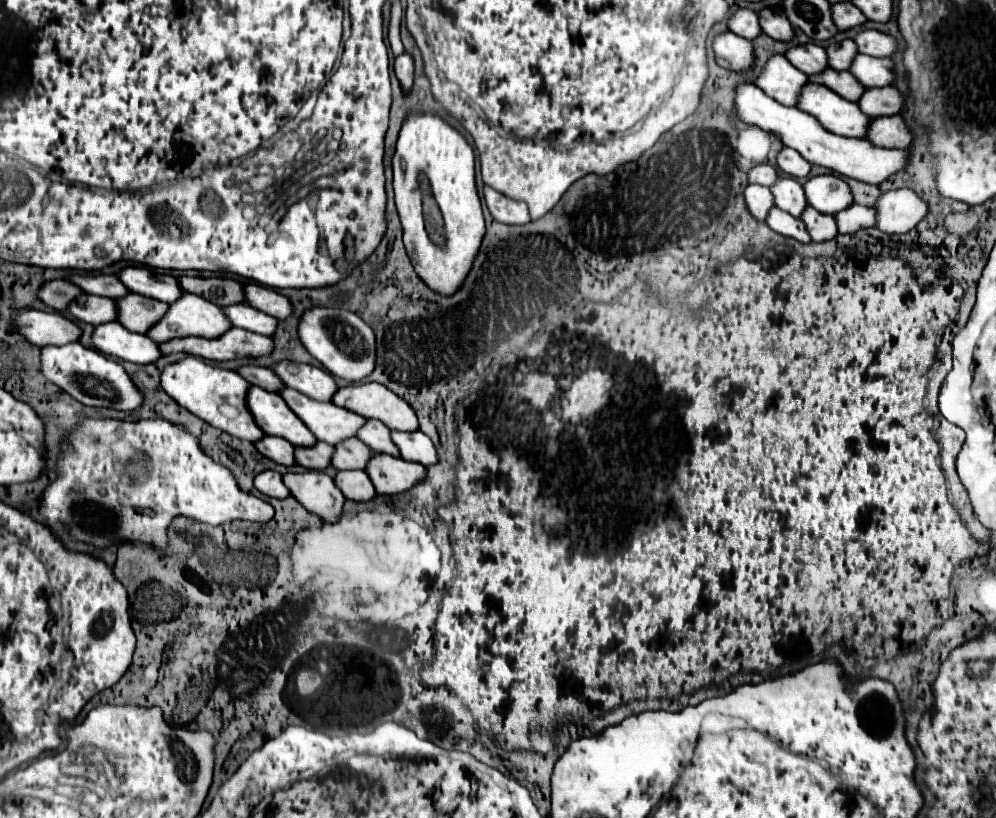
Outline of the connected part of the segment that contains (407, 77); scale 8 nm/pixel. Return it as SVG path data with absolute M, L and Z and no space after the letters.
M401 54L395 60L395 76L401 82L403 92L409 94L411 86L413 86L413 58L409 54Z

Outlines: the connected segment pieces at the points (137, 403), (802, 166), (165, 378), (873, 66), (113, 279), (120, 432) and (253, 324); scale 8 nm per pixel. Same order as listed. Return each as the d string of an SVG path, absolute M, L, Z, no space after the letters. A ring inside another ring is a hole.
M79 342L41 348L41 366L47 380L61 386L65 392L69 392L75 400L79 400L85 406L113 408L125 412L137 410L143 404L143 394L139 392L139 388L133 384L133 380L127 376L125 368L119 362L107 358L97 350L89 350Z
M783 148L783 150L779 152L779 156L777 156L777 166L779 166L783 172L795 176L795 178L805 178L805 176L809 174L809 170L811 170L811 164L809 164L799 152L795 152L795 150L791 150L791 148Z
M185 356L181 362L169 364L165 368L165 372L161 374L161 386L179 406L187 408L191 414L199 416L219 430L225 430L235 438L255 442L265 436L247 408L247 388L251 388L251 384L247 384L247 380L243 380L233 370L211 366L197 356Z
M857 54L851 66L851 74L867 88L893 86L897 78L891 58L873 58L867 54Z
M73 276L69 278L73 284L77 284L83 292L87 294L97 294L97 296L109 296L109 298L119 298L127 296L129 288L117 278L117 276Z
M87 418L73 434L69 434L69 440L63 444L59 478L45 490L41 500L41 514L45 514L49 524L67 524L71 536L77 536L97 548L105 548L121 540L139 540L153 544L163 552L167 546L167 528L179 514L213 526L231 520L263 524L273 518L273 506L265 500L241 492L231 472L207 458L201 452L199 440L181 426L175 426L163 418L139 422Z
M235 304L225 308L225 314L229 316L229 320L243 330L249 332L257 332L257 334L265 334L265 336L273 336L277 330L277 318L249 306L249 304Z

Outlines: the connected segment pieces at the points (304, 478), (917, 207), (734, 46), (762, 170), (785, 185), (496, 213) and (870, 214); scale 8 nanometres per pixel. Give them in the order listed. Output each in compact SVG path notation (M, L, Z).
M307 470L303 474L285 474L283 484L289 488L291 496L307 508L307 512L321 518L321 522L335 524L341 516L345 496L335 486L333 478L325 472Z
M891 190L879 196L877 228L887 234L905 234L913 230L929 212L927 204L913 190Z
M733 32L719 34L713 42L713 50L715 50L717 64L727 70L733 70L733 72L737 72L737 70L745 72L755 62L755 52L753 52L751 40L739 38Z
M759 164L749 172L749 182L751 184L761 184L761 186L771 186L779 178L777 168L771 164Z
M781 176L775 186L771 186L771 192L775 196L775 206L789 212L795 218L801 218L803 208L807 208L807 198L803 192L803 186L795 178Z
M485 186L483 190L485 194L485 204L491 212L491 216L503 224L525 224L529 222L529 212L527 206L517 202L517 200L509 200L507 196L503 196L501 192Z
M861 204L849 206L847 210L839 212L835 218L837 218L837 228L841 234L853 234L857 230L875 226L875 210Z

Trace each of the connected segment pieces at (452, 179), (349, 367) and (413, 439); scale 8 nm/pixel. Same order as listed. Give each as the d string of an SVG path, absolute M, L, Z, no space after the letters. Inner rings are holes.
M417 112L409 114L399 132L393 156L393 188L395 206L403 226L403 244L411 258L413 270L433 292L439 292L441 296L459 292L459 284L467 280L467 272L471 272L471 264L475 262L475 252L479 252L479 244L485 236L485 220L475 188L475 154L471 146L439 116ZM423 180L429 182L429 190L443 214L447 234L445 246L433 244L425 232L421 208Z
M311 308L303 314L299 324L299 338L303 346L315 356L329 374L347 382L361 382L375 370L377 344L375 332L357 314L341 308Z
M393 430L391 438L399 446L403 460L419 462L423 466L431 466L431 464L439 462L437 450L435 450L431 438L425 436L423 432L397 432L397 430Z

